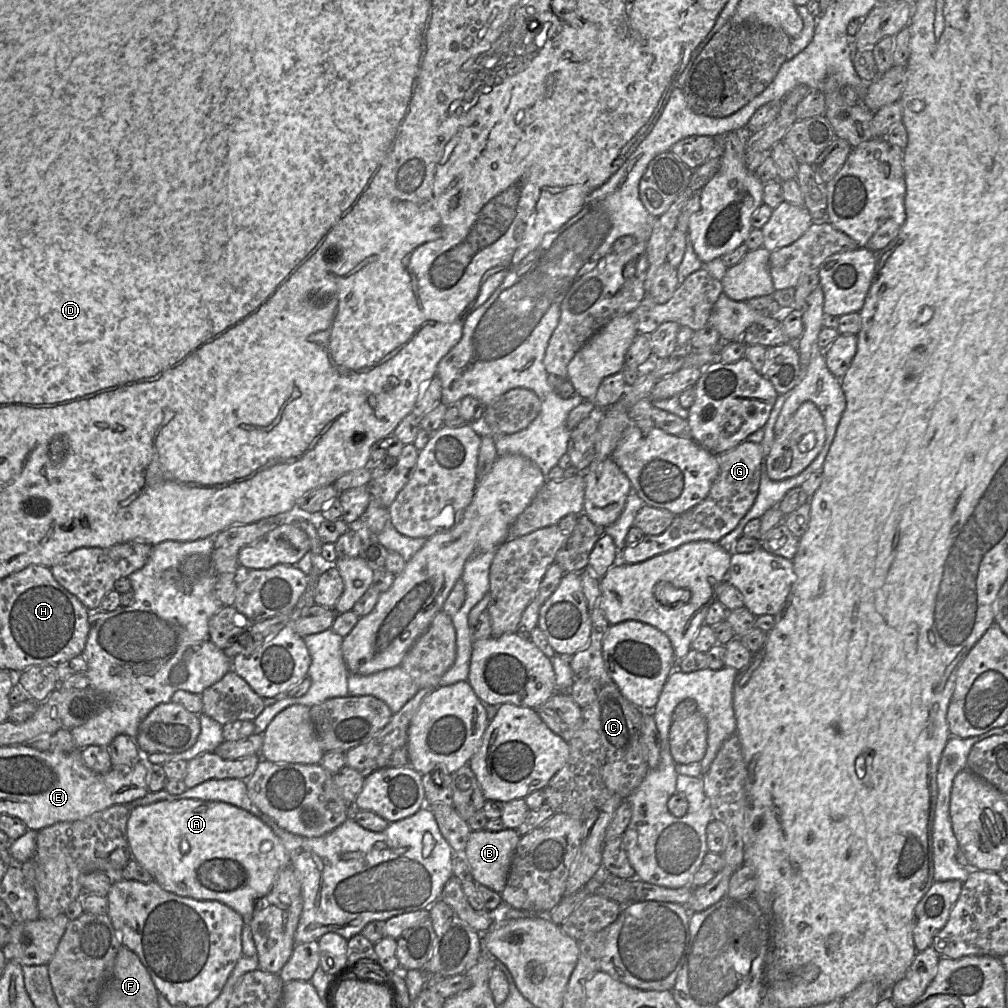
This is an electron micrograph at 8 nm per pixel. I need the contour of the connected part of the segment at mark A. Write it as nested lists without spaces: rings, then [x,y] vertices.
[[[179,799],[136,806],[135,808],[131,808],[129,813],[129,819],[127,821],[127,838],[132,858],[149,871],[153,876],[153,880],[159,883],[163,889],[178,896],[190,897],[197,900],[219,901],[234,909],[242,915],[246,921],[251,918],[256,902],[271,890],[279,873],[290,865],[290,858],[285,847],[269,826],[250,812],[220,801]]]

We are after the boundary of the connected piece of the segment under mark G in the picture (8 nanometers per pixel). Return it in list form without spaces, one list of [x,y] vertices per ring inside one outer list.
[[[743,441],[716,457],[719,463],[719,474],[705,499],[688,511],[674,516],[672,523],[662,534],[644,535],[638,543],[627,545],[621,551],[624,563],[640,563],[689,542],[718,543],[737,527],[740,520],[751,509],[758,495],[764,462],[763,450],[760,443]]]

